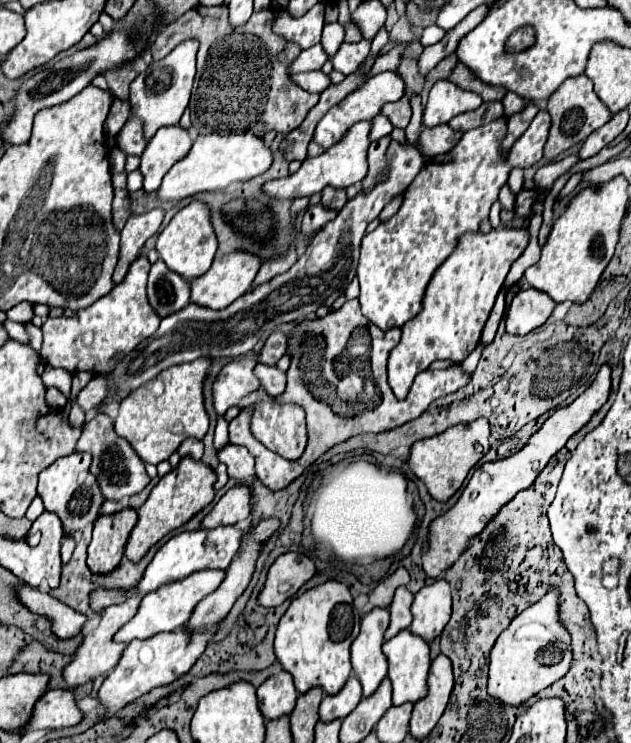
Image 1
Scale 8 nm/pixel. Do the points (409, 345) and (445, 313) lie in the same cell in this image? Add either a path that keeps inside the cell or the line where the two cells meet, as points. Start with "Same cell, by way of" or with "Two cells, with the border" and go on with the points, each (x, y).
Same cell, by way of (427, 329)

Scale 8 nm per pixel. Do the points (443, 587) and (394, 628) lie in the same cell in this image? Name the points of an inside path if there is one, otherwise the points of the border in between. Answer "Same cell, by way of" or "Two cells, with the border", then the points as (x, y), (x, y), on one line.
Two cells, with the border (409, 629), (410, 624), (413, 620), (411, 607), (415, 596), (414, 590)

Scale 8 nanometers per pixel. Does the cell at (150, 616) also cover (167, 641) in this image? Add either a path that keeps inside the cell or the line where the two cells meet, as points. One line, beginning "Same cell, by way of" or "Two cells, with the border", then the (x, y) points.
Two cells, with the border (125, 645), (137, 639), (146, 641), (146, 638), (154, 637), (156, 634), (174, 632), (174, 630), (183, 627)

